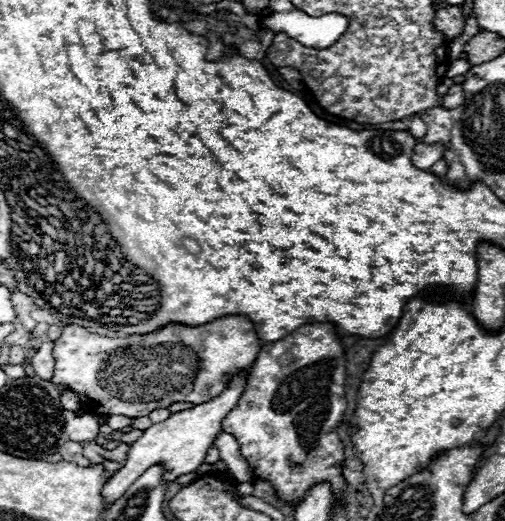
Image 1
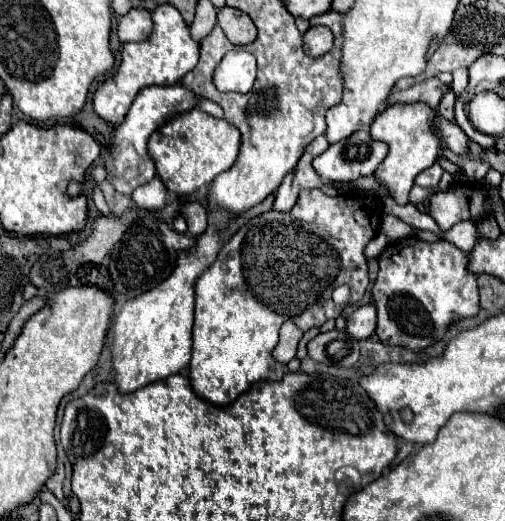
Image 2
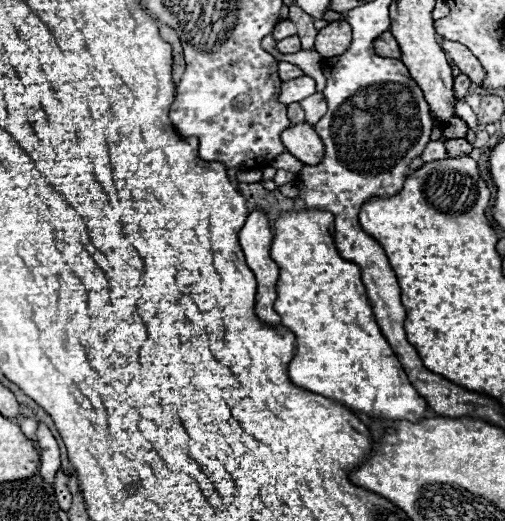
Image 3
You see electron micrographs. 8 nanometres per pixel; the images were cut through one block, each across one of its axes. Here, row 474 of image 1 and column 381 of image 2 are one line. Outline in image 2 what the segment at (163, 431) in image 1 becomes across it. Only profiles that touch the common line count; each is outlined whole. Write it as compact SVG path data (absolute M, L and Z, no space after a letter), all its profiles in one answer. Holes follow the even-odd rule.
M416 102L416 104L392 104L388 106L382 114L378 114L370 126L370 134L374 140L384 140L388 144L388 156L376 170L376 178L390 188L392 198L396 204L404 206L408 204L408 192L414 184L416 174L422 170L430 168L440 150L440 136L434 130L434 120L436 120L436 110L430 108L426 102Z

